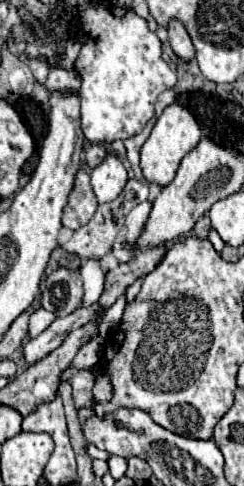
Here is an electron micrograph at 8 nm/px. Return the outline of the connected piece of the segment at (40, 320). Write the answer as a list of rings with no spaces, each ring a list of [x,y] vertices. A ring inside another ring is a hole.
[[[37,309],[33,315],[31,315],[31,323],[29,323],[29,335],[31,337],[37,337],[41,331],[45,331],[51,323],[53,323],[55,315],[45,311],[45,309]]]

